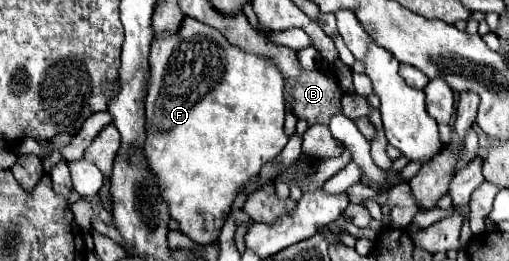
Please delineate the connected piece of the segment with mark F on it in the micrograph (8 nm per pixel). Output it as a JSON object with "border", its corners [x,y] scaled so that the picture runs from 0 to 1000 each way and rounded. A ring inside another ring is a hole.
{"border":[[[365,65],[346,126],[318,134],[299,165],[295,287],[287,548],[279,579],[287,579],[287,617],[318,716],[334,831],[354,862],[354,893],[389,939],[424,931],[468,732],[566,548],[558,510],[558,295],[530,226],[472,195],[428,111],[397,96],[377,65]]]}

